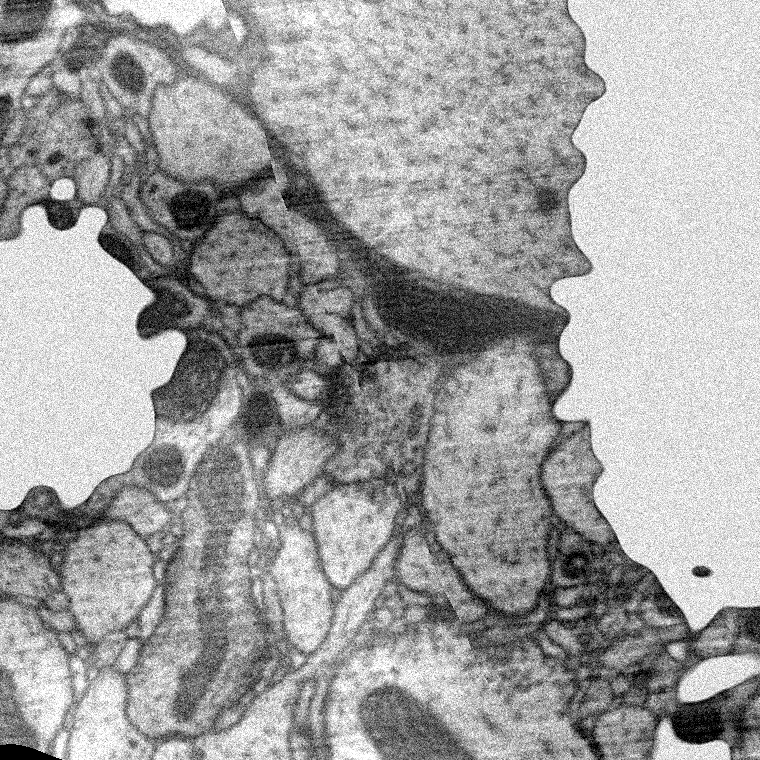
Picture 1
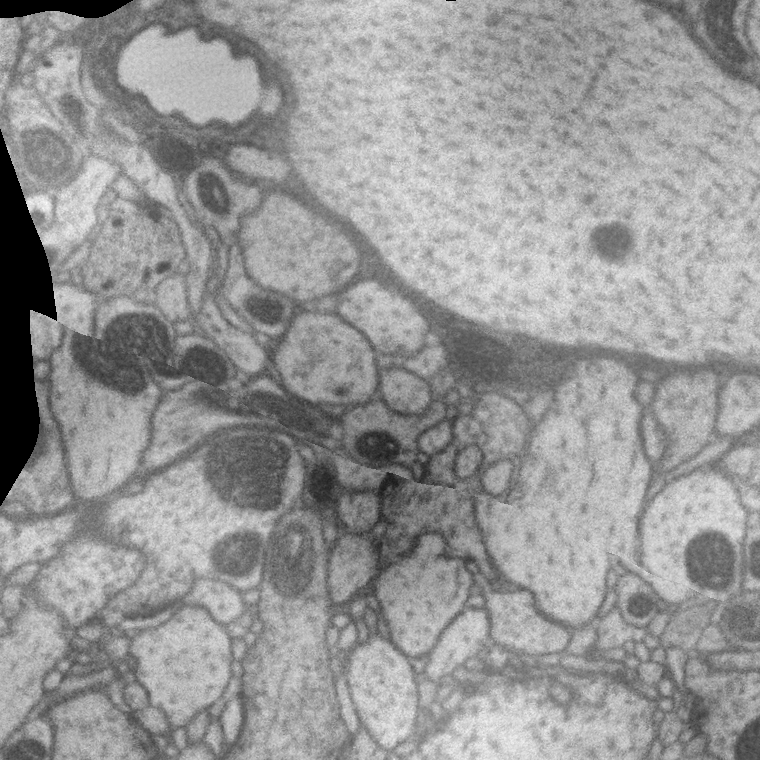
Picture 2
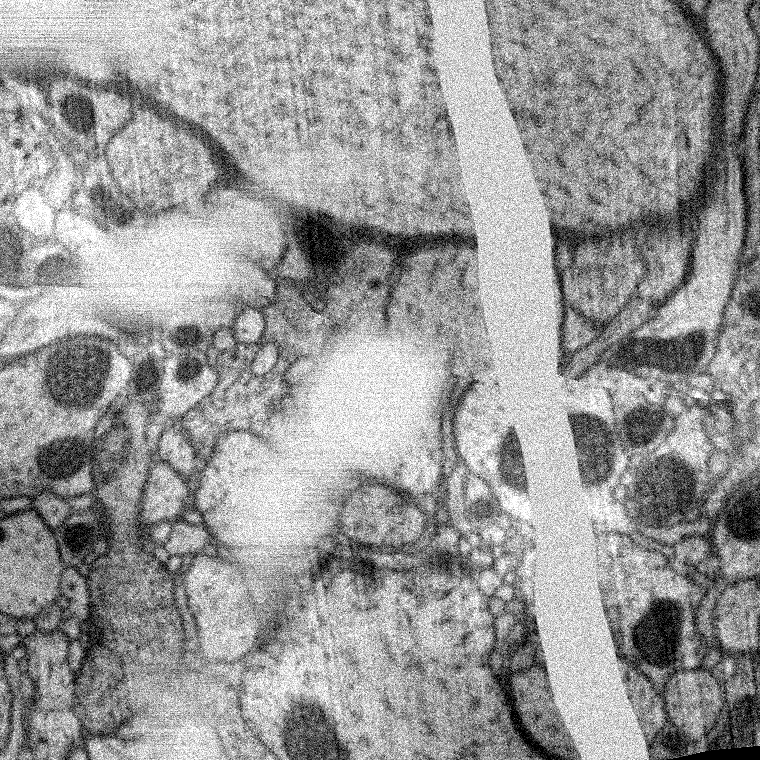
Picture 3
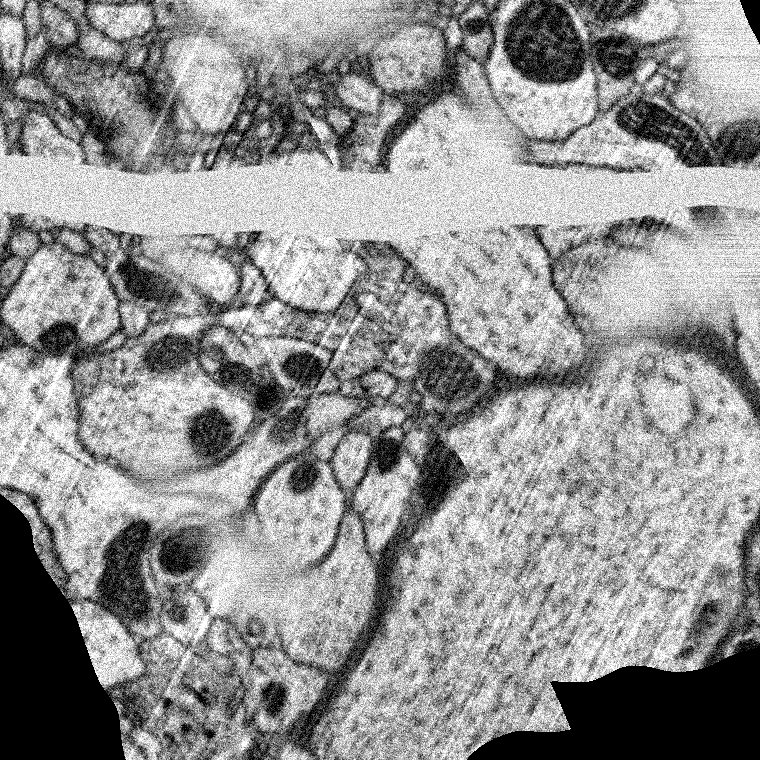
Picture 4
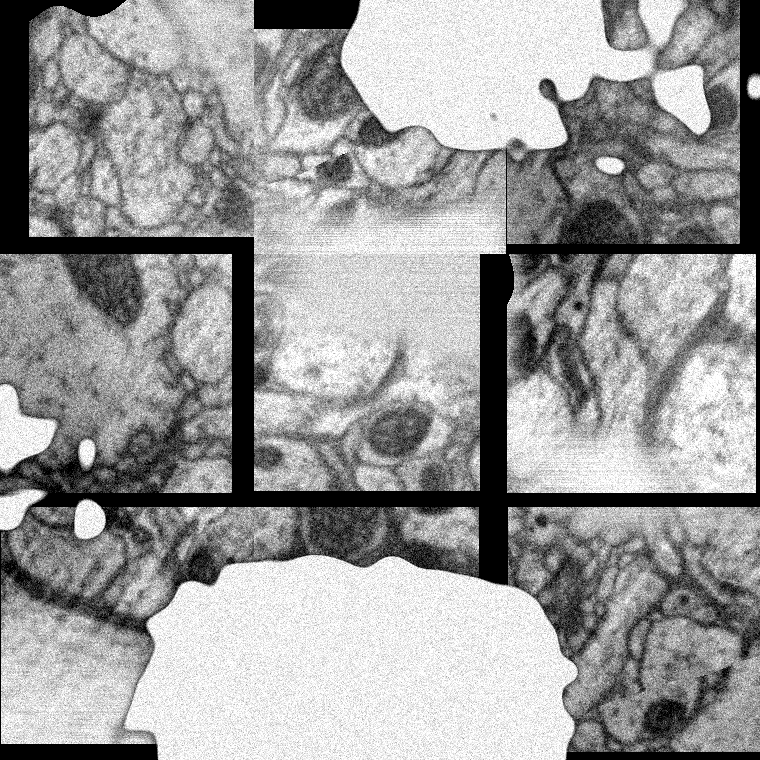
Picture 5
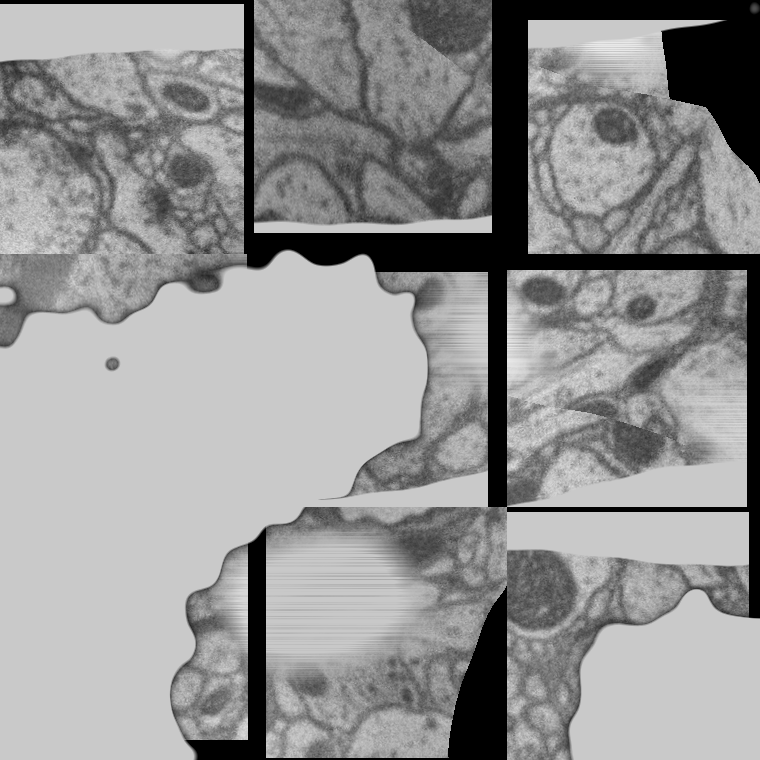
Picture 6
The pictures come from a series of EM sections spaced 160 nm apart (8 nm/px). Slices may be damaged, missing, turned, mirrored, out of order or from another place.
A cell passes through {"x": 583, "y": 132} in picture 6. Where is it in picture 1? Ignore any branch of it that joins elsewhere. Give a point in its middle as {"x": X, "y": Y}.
{"x": 106, "y": 574}

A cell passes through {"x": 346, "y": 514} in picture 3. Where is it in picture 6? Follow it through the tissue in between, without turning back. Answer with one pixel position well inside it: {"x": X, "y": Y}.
{"x": 653, "y": 593}

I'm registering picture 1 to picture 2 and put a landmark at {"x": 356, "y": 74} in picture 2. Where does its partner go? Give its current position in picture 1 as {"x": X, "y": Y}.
{"x": 296, "y": 7}

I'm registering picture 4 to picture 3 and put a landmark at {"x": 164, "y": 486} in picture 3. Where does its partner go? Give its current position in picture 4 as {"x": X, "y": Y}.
{"x": 238, "y": 286}

